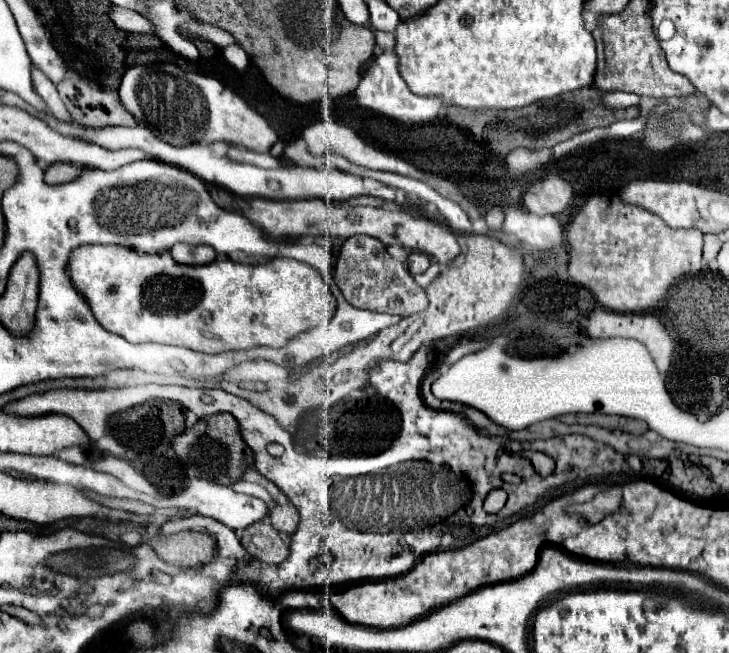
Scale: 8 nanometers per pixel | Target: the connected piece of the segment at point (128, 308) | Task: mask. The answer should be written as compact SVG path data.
M84 244L72 252L68 270L76 290L86 296L94 318L106 330L126 338L128 342L174 344L206 354L248 350L254 346L282 348L298 334L312 330L322 322L330 322L336 312L336 298L322 274L304 262L292 258L274 258L266 264L240 264L230 258L214 260L214 254L196 254L196 246L190 244L174 244L170 252L172 256L168 252L138 254L132 248L116 244Z

